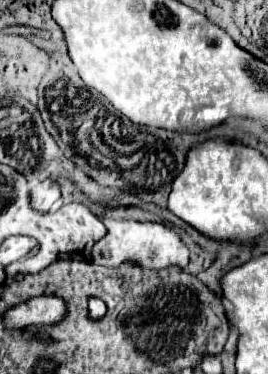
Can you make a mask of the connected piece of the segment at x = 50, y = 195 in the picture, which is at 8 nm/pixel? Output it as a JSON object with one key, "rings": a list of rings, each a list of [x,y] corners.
{"rings":[[[47,182],[47,184],[35,184],[31,190],[31,206],[37,212],[49,212],[49,208],[55,204],[59,198],[59,186],[57,182]]]}

